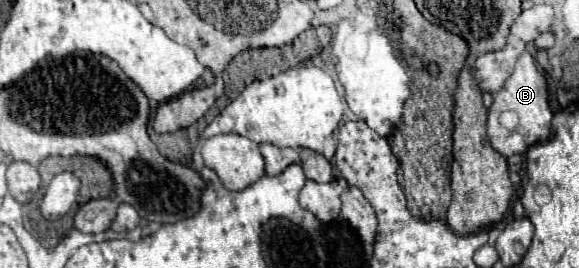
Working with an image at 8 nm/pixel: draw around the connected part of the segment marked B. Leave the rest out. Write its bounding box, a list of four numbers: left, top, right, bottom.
[488,53,552,157]

